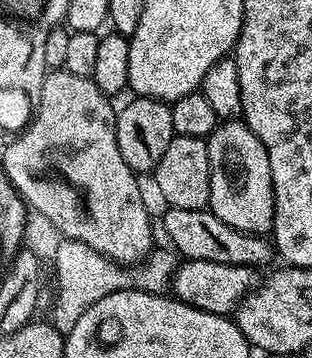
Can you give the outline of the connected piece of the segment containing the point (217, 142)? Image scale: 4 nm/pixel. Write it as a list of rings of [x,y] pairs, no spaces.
[[[224,121],[207,138],[210,191],[207,206],[226,225],[242,233],[267,236],[274,221],[274,189],[266,145],[243,121]]]

